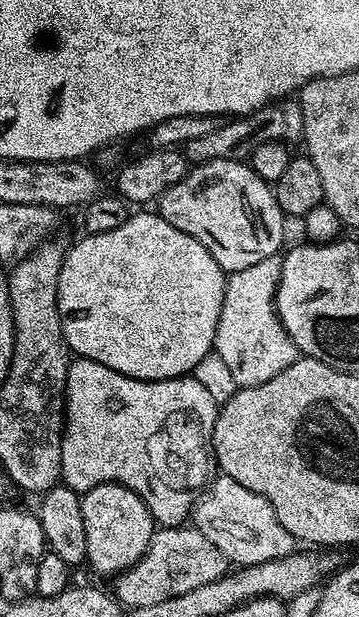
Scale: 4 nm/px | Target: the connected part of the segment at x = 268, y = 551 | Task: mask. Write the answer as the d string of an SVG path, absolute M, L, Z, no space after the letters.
M224 474L218 475L203 494L198 495L191 513L191 524L207 534L208 540L219 546L233 566L271 562L289 555L295 548L293 536L287 534L287 530L283 530L283 522L275 518L271 502L255 494L255 490L247 490L247 486L239 486L235 478Z

